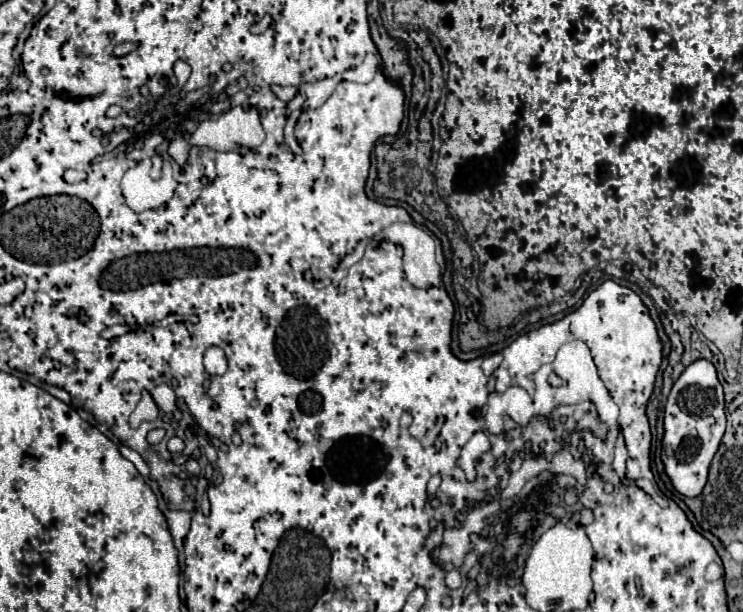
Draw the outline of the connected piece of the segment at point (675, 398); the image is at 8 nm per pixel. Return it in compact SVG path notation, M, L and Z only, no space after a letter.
M698 359L686 367L680 379L674 383L664 415L664 467L666 473L676 487L686 497L696 497L702 493L708 469L722 435L726 431L726 413L724 413L724 391L716 375L716 367L706 361Z

